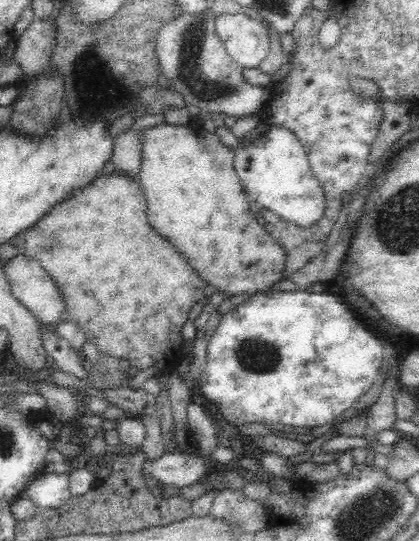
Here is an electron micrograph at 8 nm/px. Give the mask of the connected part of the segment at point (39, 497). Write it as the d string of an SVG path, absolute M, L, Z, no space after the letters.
M47 472L39 479L31 480L24 493L30 497L39 509L53 509L62 506L71 496L69 476Z

